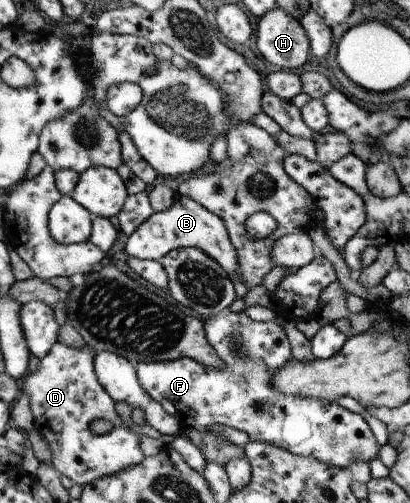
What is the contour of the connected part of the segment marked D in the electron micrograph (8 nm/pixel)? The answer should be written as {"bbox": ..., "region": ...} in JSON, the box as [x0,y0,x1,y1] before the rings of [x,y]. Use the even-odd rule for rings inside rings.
{"bbox":[20,341,145,486],"region":[[[57,341],[39,367],[20,381],[21,389],[31,403],[33,427],[44,435],[51,450],[54,468],[84,486],[102,477],[124,472],[139,465],[145,457],[141,451],[140,437],[135,435],[113,409],[113,398],[101,385],[96,375],[96,350],[89,345],[73,349]],[[104,419],[113,423],[113,429],[104,435],[93,434],[91,423]]]}

